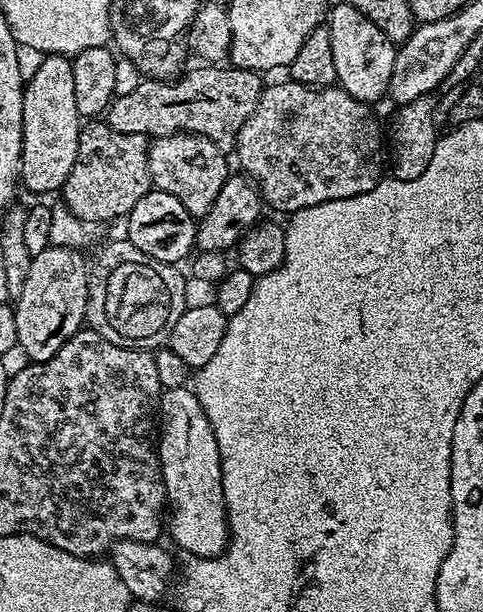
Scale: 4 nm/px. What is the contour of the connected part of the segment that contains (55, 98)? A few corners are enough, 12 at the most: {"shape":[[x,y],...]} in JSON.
{"shape":[[45,55],[22,91],[20,182],[61,191],[76,164],[72,61]]}

